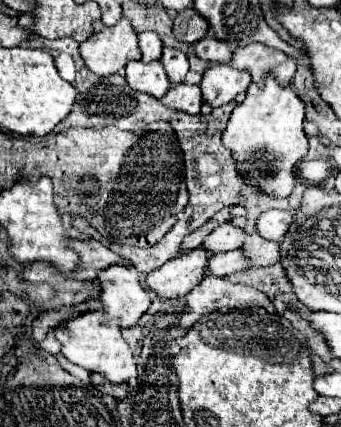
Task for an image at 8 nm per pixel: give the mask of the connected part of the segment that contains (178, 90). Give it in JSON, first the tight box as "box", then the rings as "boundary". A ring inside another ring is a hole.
{"box":[160,84,202,114],"boundary":[[[172,84],[170,90],[160,98],[162,104],[176,108],[176,110],[184,110],[188,114],[198,114],[200,106],[202,106],[202,92],[198,84]]]}

